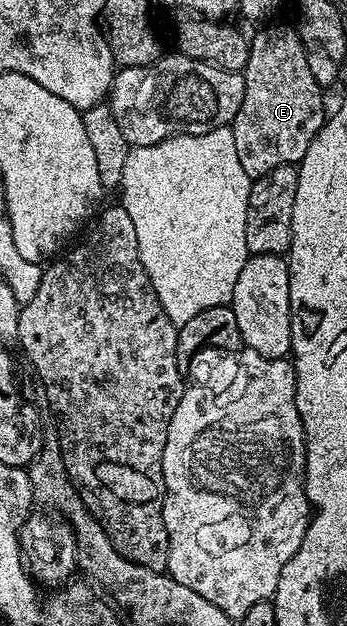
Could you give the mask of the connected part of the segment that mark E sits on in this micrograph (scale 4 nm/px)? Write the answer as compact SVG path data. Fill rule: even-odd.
M275 24L261 27L264 29L251 37L248 61L242 73L242 106L230 125L238 160L246 174L253 178L265 176L278 166L299 165L326 119L325 89L314 78L310 62L306 62L302 38L295 27Z

